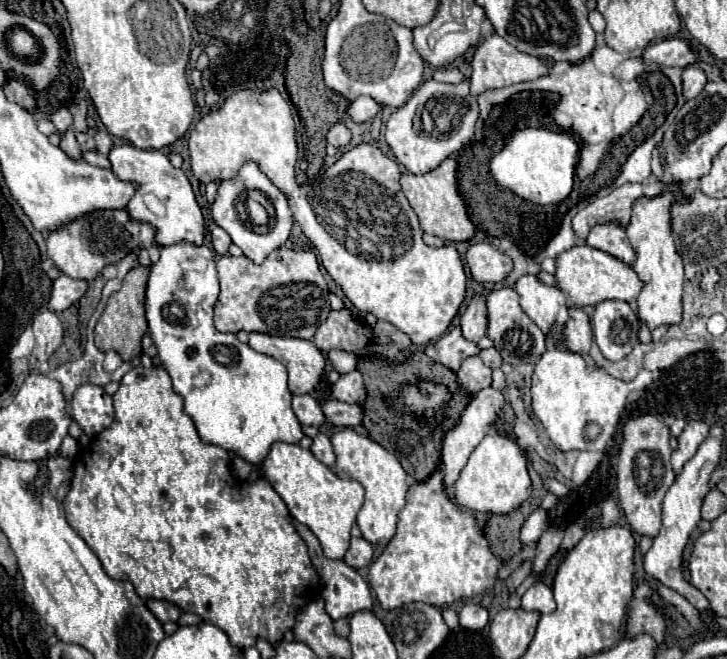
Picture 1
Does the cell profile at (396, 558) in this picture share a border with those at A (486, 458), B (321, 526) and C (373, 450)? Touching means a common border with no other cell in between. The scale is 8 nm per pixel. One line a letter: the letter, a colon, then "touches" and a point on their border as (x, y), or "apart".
A: touches (462, 506)
B: apart
C: touches (397, 516)

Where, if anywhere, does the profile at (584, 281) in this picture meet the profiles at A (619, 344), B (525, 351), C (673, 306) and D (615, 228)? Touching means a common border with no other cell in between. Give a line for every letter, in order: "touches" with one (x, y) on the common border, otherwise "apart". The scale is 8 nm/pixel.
A: touches (612, 299)
B: apart
C: touches (640, 279)
D: touches (609, 253)

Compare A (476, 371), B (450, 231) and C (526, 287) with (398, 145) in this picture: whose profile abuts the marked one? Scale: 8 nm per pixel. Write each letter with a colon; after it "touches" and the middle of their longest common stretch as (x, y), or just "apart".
A: apart
B: touches (431, 176)
C: apart

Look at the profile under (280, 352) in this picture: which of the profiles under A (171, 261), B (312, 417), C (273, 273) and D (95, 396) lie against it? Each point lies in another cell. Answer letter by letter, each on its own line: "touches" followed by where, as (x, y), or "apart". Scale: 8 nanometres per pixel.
A: touches (274, 359)
B: touches (303, 393)
C: touches (280, 335)
D: apart

